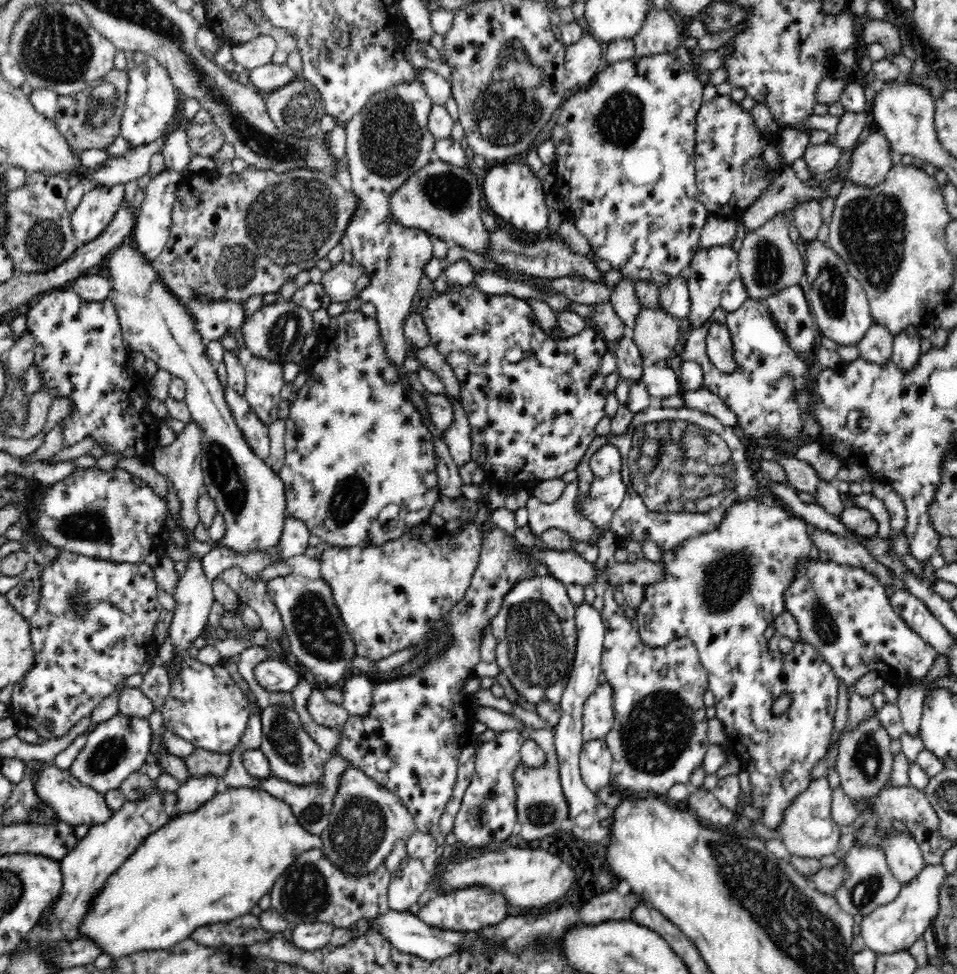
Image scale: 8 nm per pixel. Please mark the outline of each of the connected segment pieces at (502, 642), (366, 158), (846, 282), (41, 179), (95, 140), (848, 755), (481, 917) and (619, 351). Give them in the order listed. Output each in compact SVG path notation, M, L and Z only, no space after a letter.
M536 575L525 579L504 598L499 614L492 620L492 634L497 638L496 663L509 678L509 682L526 702L560 704L571 673L577 646L575 605L567 594L566 585L552 575Z
M422 79L402 81L374 93L364 109L346 126L351 189L360 197L346 237L352 245L353 263L361 266L370 280L358 297L363 303L370 302L377 308L374 319L379 326L387 361L398 367L407 356L403 322L417 296L424 266L432 259L433 246L424 230L401 225L391 215L388 197L393 196L393 190L400 188L412 174L431 162L436 141L429 132L429 117L434 106Z
M819 241L802 242L806 274L804 294L811 308L813 319L818 324L819 335L834 340L841 346L856 346L872 326L871 308L865 290L847 269L843 258Z
M50 170L31 172L27 174L27 182L22 189L10 190L7 194L9 223L4 247L17 274L52 270L80 246L70 222L71 213L65 206L71 188L68 176L67 173L56 174Z
M114 68L102 78L91 82L91 85L82 92L70 96L59 95L56 129L64 136L72 150L94 148L104 151L120 136L120 118L126 107L128 85L129 71Z
M877 715L858 722L852 730L842 732L837 742L834 767L839 774L839 784L851 799L874 796L890 782L892 764L894 764L890 742L892 738Z
M470 886L464 890L452 890L448 894L432 896L430 900L418 910L418 918L424 924L440 930L451 930L452 932L470 933L495 925L506 913L506 899L495 891L486 890L483 886Z
M631 332L624 333L617 341L612 342L610 347L610 351L617 358L617 371L625 376L629 384L632 384L634 380L640 380L644 365L640 350L638 350Z

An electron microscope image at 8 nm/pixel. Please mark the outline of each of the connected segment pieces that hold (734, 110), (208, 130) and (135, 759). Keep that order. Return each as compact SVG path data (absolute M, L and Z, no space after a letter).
M717 93L704 102L695 118L695 170L699 199L711 216L727 221L740 221L748 206L752 206L780 177L785 167L792 167L780 155L778 135L762 133L754 121L751 110L742 108L731 95Z
M214 122L201 126L188 124L186 130L192 153L196 155L212 158L220 153L227 142L222 130Z
M116 714L89 732L85 746L72 760L67 771L80 784L89 786L96 792L107 793L118 789L131 772L144 768L143 762L151 752L150 732L148 720L128 719Z

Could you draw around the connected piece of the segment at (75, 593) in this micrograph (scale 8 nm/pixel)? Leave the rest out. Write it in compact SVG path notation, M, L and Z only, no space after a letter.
M60 550L56 557L42 566L40 580L41 592L38 610L32 618L29 619L32 651L35 657L34 665L31 666L31 669L27 670L27 673L23 674L22 680L10 685L12 691L11 701L2 712L9 715L19 729L27 728L34 730L42 743L66 736L80 720L92 715L94 708L96 708L106 696L110 696L110 694L116 690L116 686L120 686L126 678L130 678L130 676L134 676L134 674L140 672L140 668L142 668L146 658L149 655L155 654L158 650L158 646L152 636L152 631L156 628L156 624L158 624L158 617L163 608L158 602L159 589L157 588L153 567L146 563L130 564L125 562L115 563L112 561L101 561L100 559Z

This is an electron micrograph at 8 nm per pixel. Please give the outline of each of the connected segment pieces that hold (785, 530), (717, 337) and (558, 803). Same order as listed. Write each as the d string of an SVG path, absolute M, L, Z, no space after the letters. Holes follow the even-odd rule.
M748 498L748 500L742 500L742 502L736 502L726 518L722 520L720 526L717 526L716 530L708 532L708 534L700 534L700 537L688 538L682 542L682 546L676 548L674 551L664 552L660 563L664 565L665 578L645 588L645 600L642 601L642 605L637 609L637 616L634 620L636 629L639 632L640 638L644 645L650 648L661 648L669 644L672 640L684 637L690 637L696 644L699 651L699 660L704 666L704 669L708 671L708 684L709 689L712 690L714 695L714 704L716 708L716 719L722 723L724 733L726 733L726 743L724 749L729 755L736 756L743 765L742 774L746 774L751 781L752 802L754 807L763 806L765 813L758 822L766 825L768 828L775 830L777 824L783 817L783 810L786 805L796 796L799 795L804 789L807 789L808 783L812 780L809 779L808 774L810 770L814 768L819 760L824 758L826 754L826 747L828 746L828 740L833 730L833 720L836 712L836 700L838 700L838 690L840 690L839 680L835 677L835 674L831 671L830 665L824 661L818 655L818 652L812 649L809 644L796 642L793 649L784 653L782 651L772 652L770 646L768 646L768 639L766 639L765 632L768 626L771 626L778 614L784 612L784 592L788 588L788 583L792 582L793 566L795 560L800 557L808 557L808 552L812 544L810 534L807 531L808 524L802 519L790 517L791 513L784 510L782 505L768 506L763 500L756 498ZM782 696L789 696L790 706L777 716L775 714L774 702Z
M712 324L707 338L706 348L710 360L718 369L726 373L735 368L730 333L723 324Z
M550 728L534 731L528 729L527 734L538 743L546 755L548 762L540 768L528 768L521 765L513 774L515 791L517 794L516 810L517 810L517 832L528 842L544 838L555 832L556 830L564 829L567 825L568 805L565 801L562 787L559 781L559 772L557 760L555 757L555 732L550 731Z

